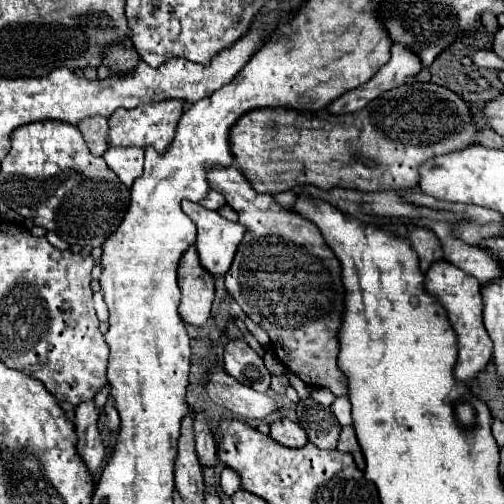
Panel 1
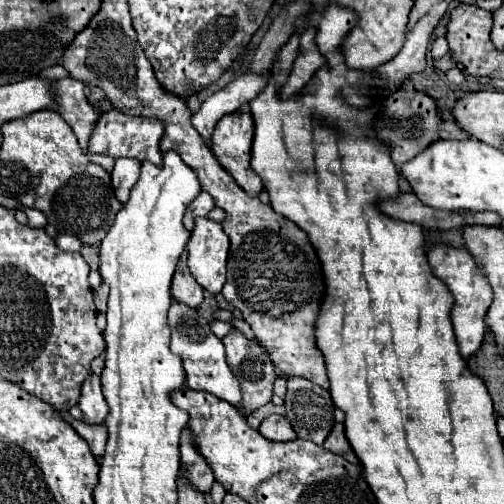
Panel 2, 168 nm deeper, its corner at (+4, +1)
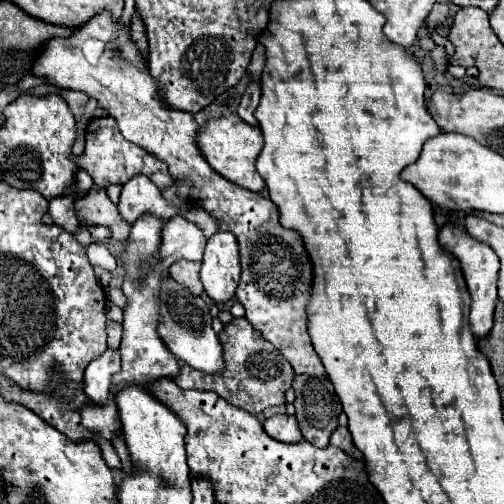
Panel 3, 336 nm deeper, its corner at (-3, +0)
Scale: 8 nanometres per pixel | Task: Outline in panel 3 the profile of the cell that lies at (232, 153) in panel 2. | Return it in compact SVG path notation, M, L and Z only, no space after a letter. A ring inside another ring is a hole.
M236 113L224 115L218 119L210 119L206 125L202 125L198 143L200 143L200 151L206 157L206 161L210 163L210 167L214 171L218 171L222 177L226 177L228 181L232 181L244 189L252 189L256 193L264 189L264 179L260 177L260 173L256 171L256 165L254 165L256 157L262 151L260 127L248 125Z

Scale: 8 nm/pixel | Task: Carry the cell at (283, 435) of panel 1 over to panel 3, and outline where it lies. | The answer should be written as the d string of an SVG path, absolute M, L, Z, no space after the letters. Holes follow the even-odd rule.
M274 415L274 417L266 419L264 431L276 441L284 441L284 443L302 441L302 433L298 429L296 417L292 417L292 415Z

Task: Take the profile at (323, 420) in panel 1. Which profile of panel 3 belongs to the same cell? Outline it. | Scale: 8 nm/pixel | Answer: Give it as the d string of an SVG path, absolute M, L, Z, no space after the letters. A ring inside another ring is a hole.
M296 375L292 389L296 391L294 399L294 409L296 409L296 421L300 425L300 431L304 439L316 447L328 447L332 431L338 427L338 415L342 413L340 399L328 379L320 377L310 377L310 375Z

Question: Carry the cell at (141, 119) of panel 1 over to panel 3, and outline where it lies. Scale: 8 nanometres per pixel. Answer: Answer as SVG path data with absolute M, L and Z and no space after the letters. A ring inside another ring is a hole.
M112 117L92 119L88 123L88 127L86 127L86 149L84 149L84 155L72 157L72 161L78 167L84 167L92 175L96 187L108 187L110 183L126 183L136 173L148 175L160 189L172 185L172 181L174 181L172 175L168 173L166 163L160 161L160 159L156 159L152 153L148 153L140 145L134 145L134 143L126 141L120 135L116 119L112 119Z

